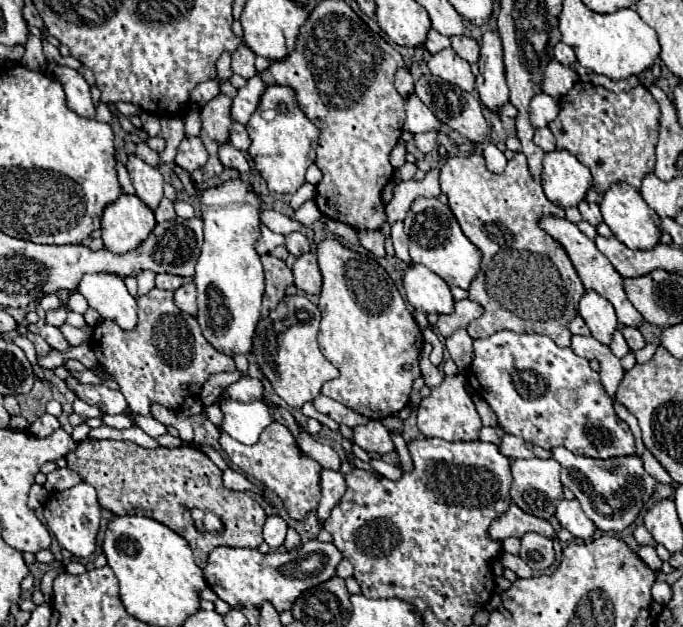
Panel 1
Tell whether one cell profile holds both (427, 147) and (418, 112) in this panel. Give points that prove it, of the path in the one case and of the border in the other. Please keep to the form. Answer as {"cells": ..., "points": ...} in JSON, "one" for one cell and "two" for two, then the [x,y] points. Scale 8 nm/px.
{"cells":"two","points":[[413,136],[417,134],[437,132]]}

